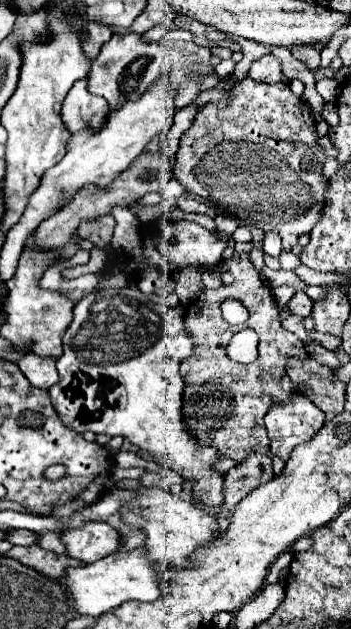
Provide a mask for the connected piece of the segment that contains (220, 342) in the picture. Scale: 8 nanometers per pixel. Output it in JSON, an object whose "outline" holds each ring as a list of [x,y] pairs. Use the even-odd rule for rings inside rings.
{"outline":[[[251,260],[243,262],[229,262],[229,272],[235,276],[235,282],[231,286],[221,286],[217,290],[203,290],[199,298],[185,310],[185,328],[195,334],[195,350],[193,356],[183,360],[181,364],[181,376],[185,380],[183,390],[183,424],[187,426],[187,432],[203,446],[215,446],[219,450],[219,458],[231,458],[237,464],[243,462],[253,452],[267,452],[267,432],[263,424],[263,416],[267,410],[275,404],[287,404],[291,402],[291,380],[287,380],[287,362],[291,358],[307,358],[307,352],[303,348],[303,342],[289,330],[285,330],[277,320],[277,304],[271,294],[271,288],[263,282],[261,272],[253,266]],[[225,298],[237,298],[247,310],[249,320],[241,326],[231,326],[221,318],[219,304]],[[243,328],[253,328],[259,336],[259,358],[253,364],[239,364],[227,356],[227,344]]]}

